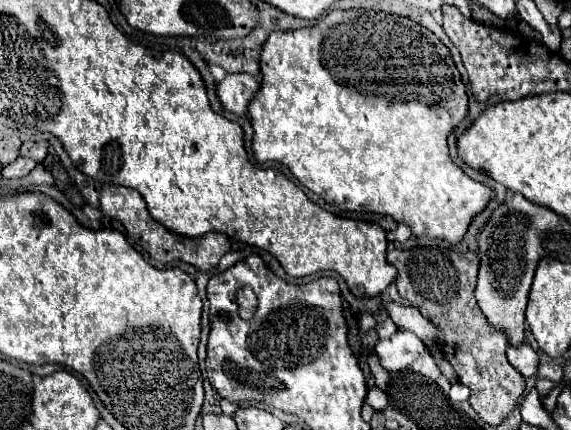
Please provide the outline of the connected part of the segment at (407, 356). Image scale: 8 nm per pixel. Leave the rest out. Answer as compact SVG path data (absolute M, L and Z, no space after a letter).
M396 332L386 340L378 340L376 354L380 364L388 372L398 372L408 368L426 352L426 346L418 340L414 332Z

